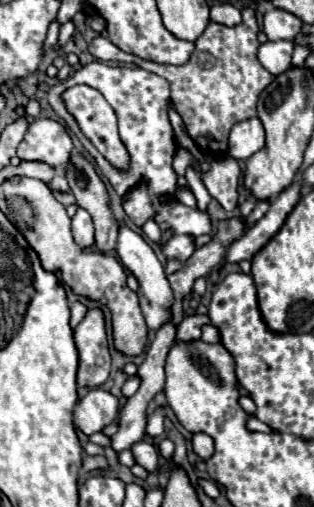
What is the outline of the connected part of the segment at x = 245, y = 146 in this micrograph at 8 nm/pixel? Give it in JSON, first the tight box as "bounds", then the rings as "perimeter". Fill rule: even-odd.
{"bounds":[227,118,265,160],"perimeter":[[[259,118],[243,120],[231,128],[227,154],[233,156],[235,160],[247,160],[255,152],[259,152],[259,148],[263,148],[263,140],[265,132]]]}

